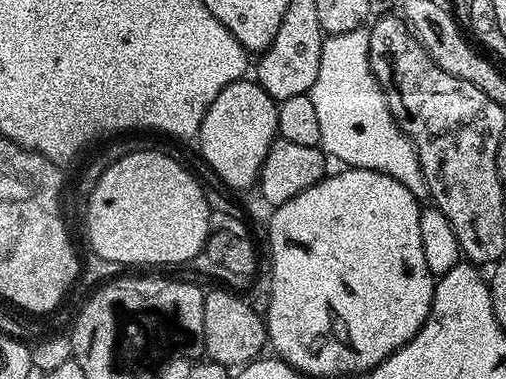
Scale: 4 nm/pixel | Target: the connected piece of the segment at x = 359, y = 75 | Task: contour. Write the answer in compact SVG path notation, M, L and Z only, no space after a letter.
M364 28L350 33L335 33L322 40L319 75L313 84L311 96L319 119L320 148L330 158L338 157L342 161L340 164L345 167L373 169L377 173L385 173L388 177L393 177L399 183L403 183L413 192L414 197L428 198L429 188L425 186L425 176L417 158L417 149L405 136L400 125L394 121L386 94L381 84L373 77L369 66L369 34Z

